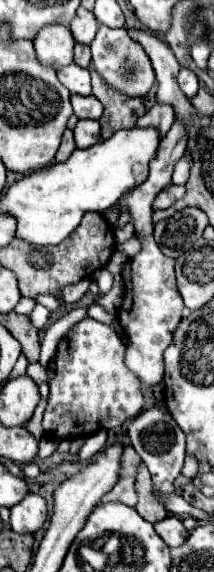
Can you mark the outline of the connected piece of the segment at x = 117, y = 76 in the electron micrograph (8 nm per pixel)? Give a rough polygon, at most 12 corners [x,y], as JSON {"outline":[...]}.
{"outline":[[100,25],[96,71],[116,91],[144,97],[152,63],[126,29]]}

